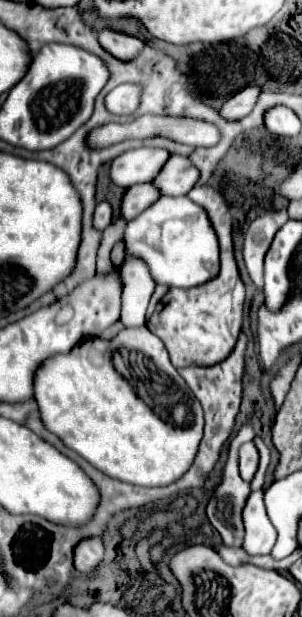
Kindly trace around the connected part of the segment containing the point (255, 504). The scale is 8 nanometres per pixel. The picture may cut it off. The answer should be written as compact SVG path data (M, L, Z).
M259 460L259 470L251 482L251 496L243 508L243 522L245 522L245 542L243 548L247 554L269 554L277 542L277 530L273 528L263 502L263 484L269 464Z

